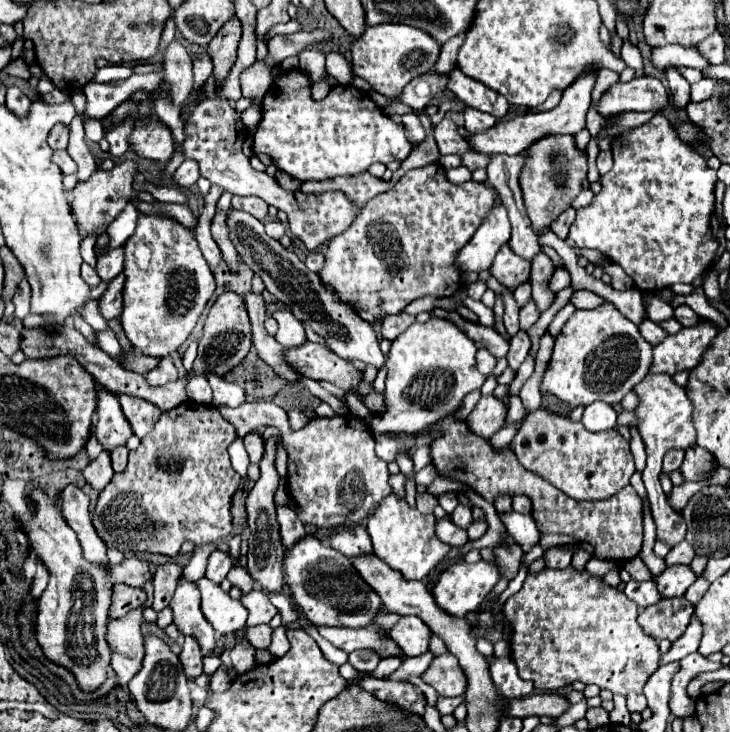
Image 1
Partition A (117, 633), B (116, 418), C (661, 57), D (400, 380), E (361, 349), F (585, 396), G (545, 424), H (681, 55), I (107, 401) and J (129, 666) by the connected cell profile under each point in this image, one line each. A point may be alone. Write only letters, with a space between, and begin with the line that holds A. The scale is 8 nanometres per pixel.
A J
B I
C H
D
E
F
G

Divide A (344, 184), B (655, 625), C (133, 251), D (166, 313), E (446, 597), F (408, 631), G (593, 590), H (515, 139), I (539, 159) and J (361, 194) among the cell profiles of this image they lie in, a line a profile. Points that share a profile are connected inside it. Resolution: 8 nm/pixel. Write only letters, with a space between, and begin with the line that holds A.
A J
B
C D
E
F
G
H
I

